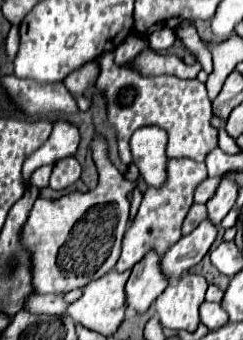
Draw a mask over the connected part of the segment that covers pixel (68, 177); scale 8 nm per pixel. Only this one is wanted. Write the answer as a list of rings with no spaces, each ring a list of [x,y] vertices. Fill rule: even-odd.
[[[67,158],[54,164],[49,186],[53,190],[65,190],[71,184],[75,184],[79,176],[81,176],[81,164],[75,158]]]

